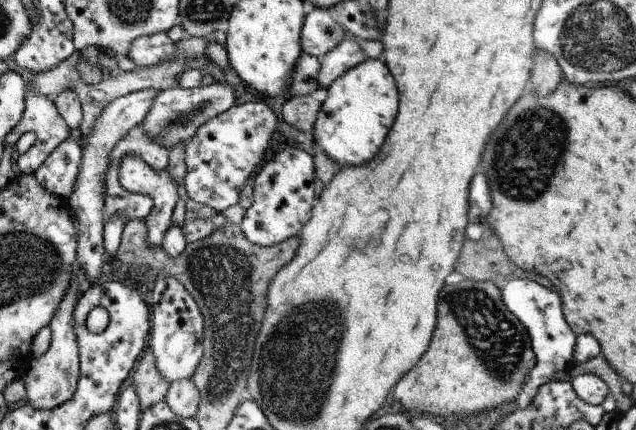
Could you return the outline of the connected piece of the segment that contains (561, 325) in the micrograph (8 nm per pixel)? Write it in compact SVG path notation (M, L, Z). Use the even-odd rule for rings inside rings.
M514 278L505 279L498 284L501 290L501 297L507 309L513 312L515 317L526 327L532 345L533 353L536 355L535 367L529 371L523 391L517 396L517 409L525 409L537 395L539 387L544 383L555 380L557 373L567 372L573 363L573 352L575 351L576 335L566 322L563 315L561 297L545 289L543 285L531 281L531 279Z

